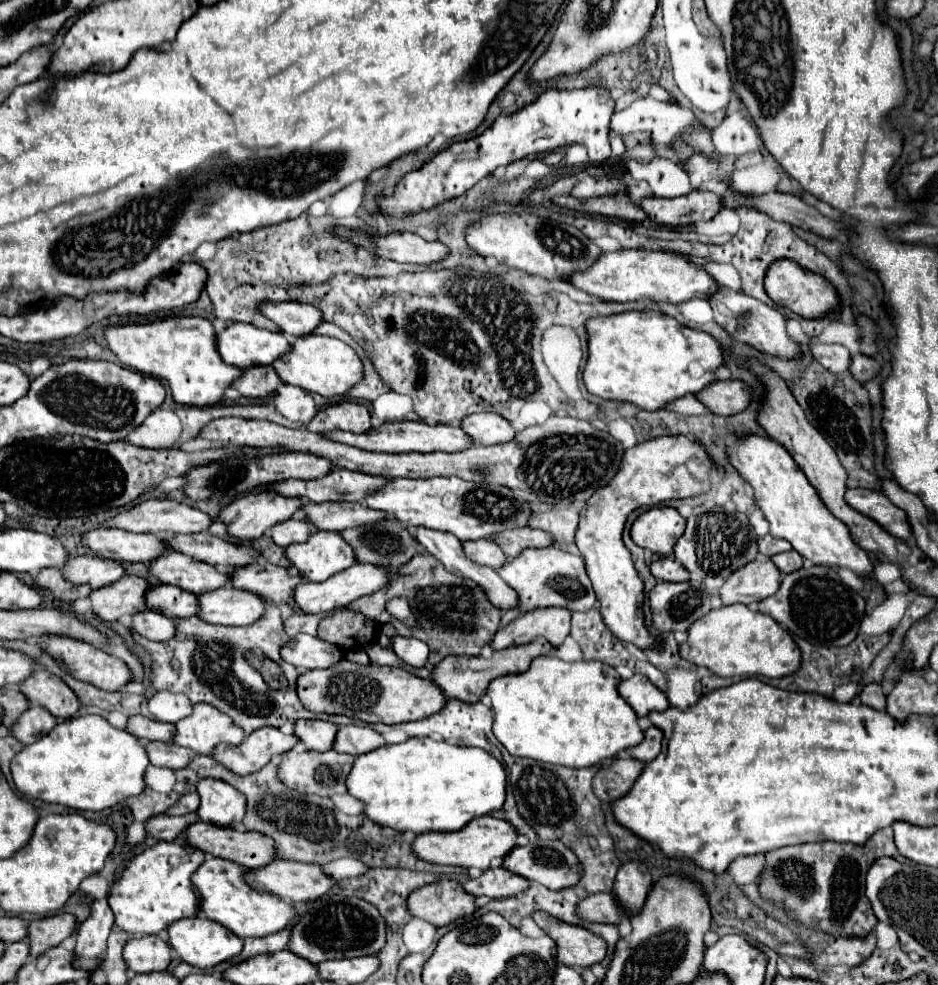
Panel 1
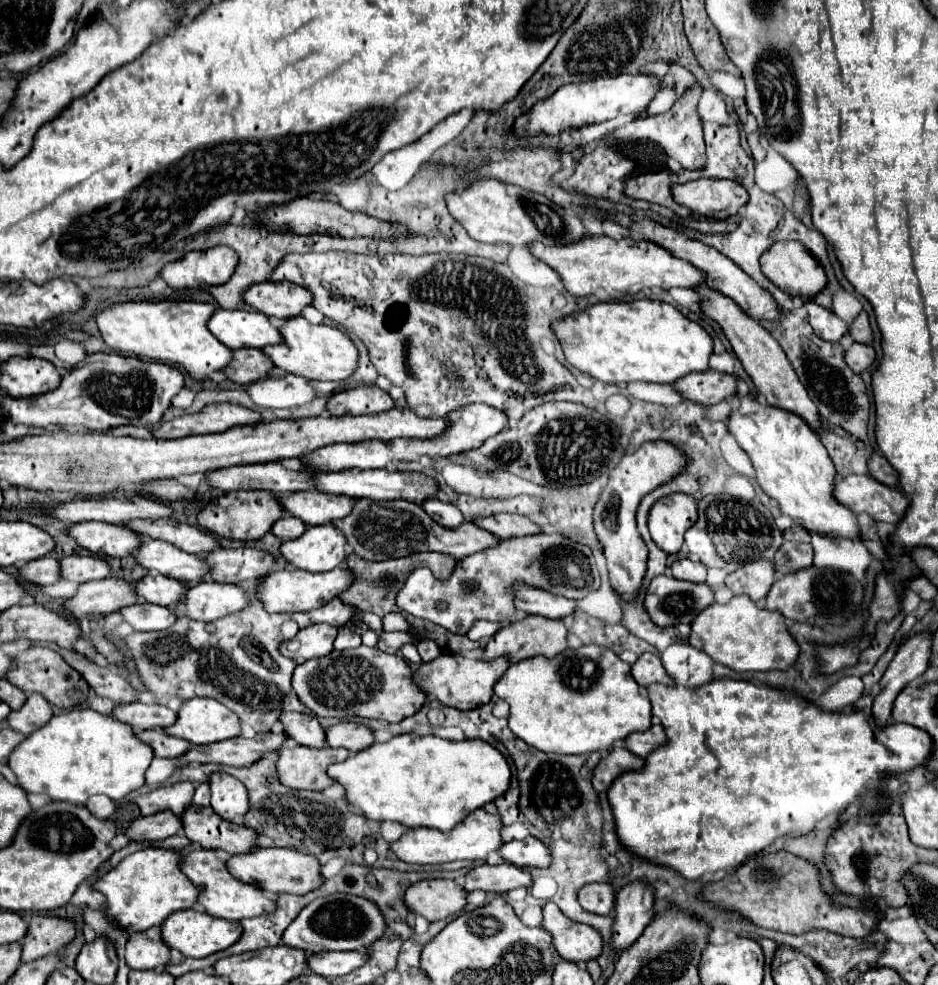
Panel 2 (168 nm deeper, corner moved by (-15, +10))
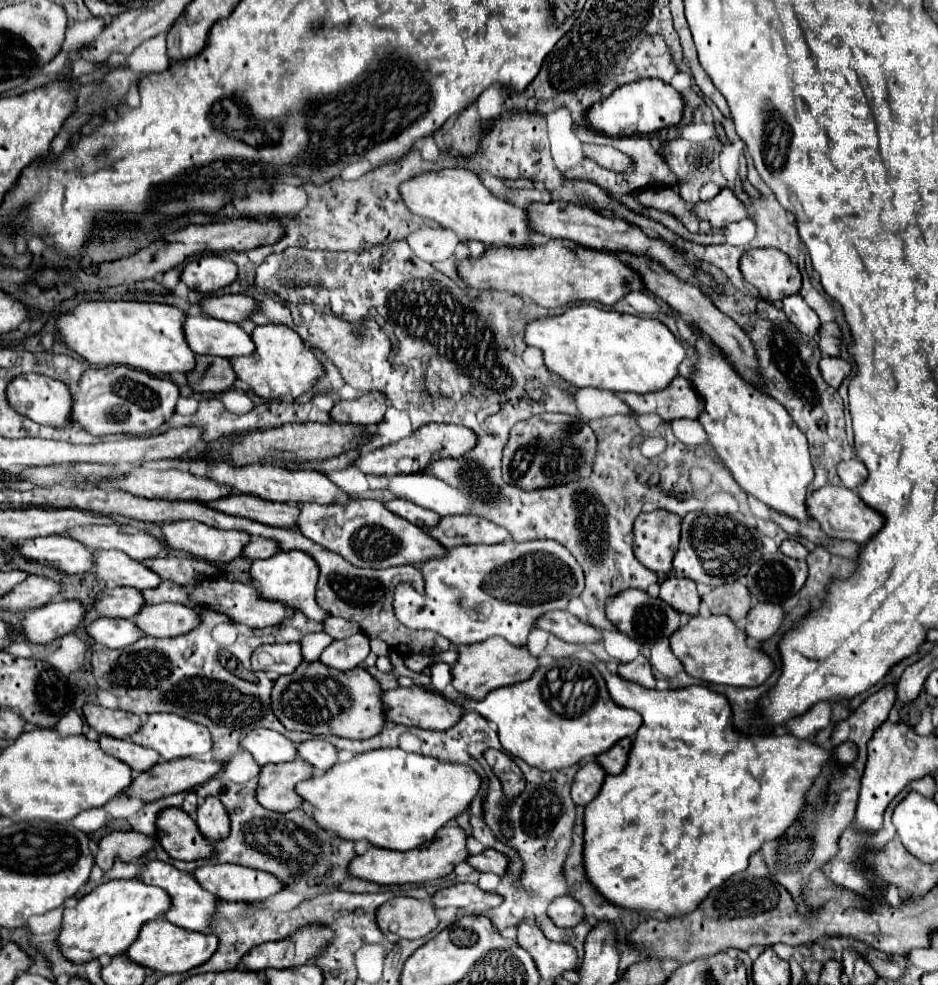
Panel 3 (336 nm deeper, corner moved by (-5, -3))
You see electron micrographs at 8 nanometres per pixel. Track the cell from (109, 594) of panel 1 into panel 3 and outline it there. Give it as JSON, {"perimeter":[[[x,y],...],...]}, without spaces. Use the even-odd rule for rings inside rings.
{"perimeter":[[[52,601],[46,607],[26,611],[20,631],[30,643],[48,643],[74,631],[84,619],[84,607],[78,601]]]}

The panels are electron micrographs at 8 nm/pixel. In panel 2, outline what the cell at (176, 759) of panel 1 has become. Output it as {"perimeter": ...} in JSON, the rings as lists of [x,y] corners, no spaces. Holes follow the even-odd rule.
{"perimeter":[[[162,728],[144,730],[138,734],[138,738],[148,746],[152,746],[154,756],[162,756],[162,758],[180,758],[184,756],[184,752],[188,752],[188,746],[190,746],[188,740],[170,736]]]}

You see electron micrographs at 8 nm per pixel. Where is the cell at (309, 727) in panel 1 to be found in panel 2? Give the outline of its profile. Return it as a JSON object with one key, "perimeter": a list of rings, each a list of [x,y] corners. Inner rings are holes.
{"perimeter":[[[284,712],[280,716],[280,722],[284,724],[284,730],[290,738],[294,738],[302,746],[310,748],[322,748],[324,742],[324,728],[320,726],[318,718],[312,714],[300,714],[300,712]]]}

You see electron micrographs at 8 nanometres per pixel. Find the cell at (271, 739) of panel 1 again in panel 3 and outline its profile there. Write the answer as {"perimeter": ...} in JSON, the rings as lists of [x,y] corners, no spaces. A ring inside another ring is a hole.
{"perimeter":[[[162,761],[134,777],[126,795],[136,797],[142,803],[152,803],[154,799],[162,799],[180,791],[190,791],[192,787],[206,783],[212,775],[218,773],[218,769],[220,765],[216,761]]]}

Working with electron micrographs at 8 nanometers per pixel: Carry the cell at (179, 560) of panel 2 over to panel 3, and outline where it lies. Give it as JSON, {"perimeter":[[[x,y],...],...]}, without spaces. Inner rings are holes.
{"perimeter":[[[96,551],[94,553],[94,575],[106,585],[152,589],[162,583],[162,579],[150,571],[144,563],[130,559],[122,551]]]}

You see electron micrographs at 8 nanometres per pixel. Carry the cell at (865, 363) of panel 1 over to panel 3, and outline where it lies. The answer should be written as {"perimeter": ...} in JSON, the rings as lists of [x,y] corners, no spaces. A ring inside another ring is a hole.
{"perimeter":[[[822,357],[818,367],[820,367],[820,373],[822,373],[822,379],[830,387],[834,387],[834,389],[840,387],[842,379],[848,377],[850,375],[850,369],[852,369],[850,363],[844,361],[844,359],[840,359],[840,357]]]}

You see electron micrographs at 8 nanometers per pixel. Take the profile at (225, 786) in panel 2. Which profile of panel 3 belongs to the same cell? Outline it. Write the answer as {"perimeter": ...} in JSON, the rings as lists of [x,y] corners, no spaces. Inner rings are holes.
{"perimeter":[[[206,797],[196,811],[196,825],[208,841],[222,841],[230,833],[230,817],[218,797]]]}

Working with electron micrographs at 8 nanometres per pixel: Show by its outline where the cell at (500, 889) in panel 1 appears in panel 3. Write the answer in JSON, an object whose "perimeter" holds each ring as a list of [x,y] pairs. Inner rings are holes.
{"perimeter":[[[458,883],[446,889],[440,889],[434,893],[432,897],[432,905],[436,909],[442,907],[470,907],[470,905],[486,905],[486,907],[498,907],[502,903],[502,897],[494,895],[494,893],[486,893],[480,891],[476,885],[472,883]]]}

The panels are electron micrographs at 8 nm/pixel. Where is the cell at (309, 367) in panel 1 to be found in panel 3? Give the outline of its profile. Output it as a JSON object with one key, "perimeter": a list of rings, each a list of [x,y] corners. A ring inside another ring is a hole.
{"perimeter":[[[260,325],[250,333],[256,349],[252,355],[246,357],[234,357],[230,359],[230,365],[236,373],[238,381],[248,383],[250,391],[264,399],[280,399],[282,395],[292,395],[294,399],[300,397],[304,391],[308,391],[320,377],[322,377],[322,365],[314,357],[310,349],[304,349],[304,343],[296,331],[292,331],[286,325]]]}

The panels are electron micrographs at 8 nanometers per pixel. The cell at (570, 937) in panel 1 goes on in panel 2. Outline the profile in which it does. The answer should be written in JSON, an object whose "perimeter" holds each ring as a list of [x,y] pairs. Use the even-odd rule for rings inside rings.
{"perimeter":[[[546,902],[542,926],[552,934],[554,946],[564,960],[588,962],[602,952],[602,934],[590,926],[568,922],[554,902]]]}

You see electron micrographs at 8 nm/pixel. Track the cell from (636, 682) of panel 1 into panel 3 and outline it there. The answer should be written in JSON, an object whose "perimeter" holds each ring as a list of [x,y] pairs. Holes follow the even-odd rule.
{"perimeter":[[[638,655],[630,663],[622,663],[618,667],[618,673],[624,679],[630,679],[630,681],[642,685],[642,687],[648,687],[648,689],[656,687],[656,681],[654,681],[654,675],[652,675],[652,667],[650,667],[650,663],[648,663],[648,659],[644,655]]]}

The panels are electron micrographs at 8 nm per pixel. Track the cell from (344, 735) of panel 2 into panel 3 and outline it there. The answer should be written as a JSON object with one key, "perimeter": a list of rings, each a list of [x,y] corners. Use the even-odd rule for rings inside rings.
{"perimeter":[[[312,739],[298,745],[298,757],[308,761],[316,771],[328,771],[336,763],[336,747],[324,739]]]}

